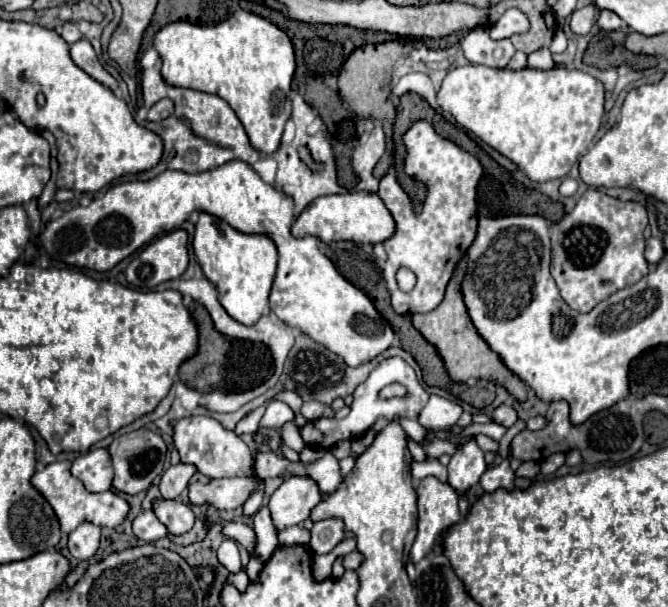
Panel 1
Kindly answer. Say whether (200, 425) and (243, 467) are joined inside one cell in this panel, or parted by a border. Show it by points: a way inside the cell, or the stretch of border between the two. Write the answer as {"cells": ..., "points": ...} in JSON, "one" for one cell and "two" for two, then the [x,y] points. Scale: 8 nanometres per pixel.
{"cells":"one","points":[[232,448]]}

